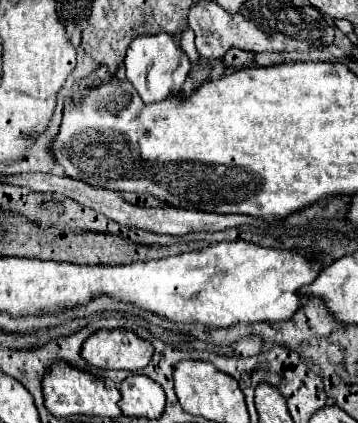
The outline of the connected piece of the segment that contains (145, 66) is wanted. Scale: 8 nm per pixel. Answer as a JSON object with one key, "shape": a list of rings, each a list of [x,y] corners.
{"shape":[[[159,33],[133,39],[125,55],[125,67],[127,67],[127,79],[133,83],[141,99],[145,103],[155,103],[181,91],[187,73],[191,69],[191,63],[187,53],[179,47],[179,41],[173,35]]]}

